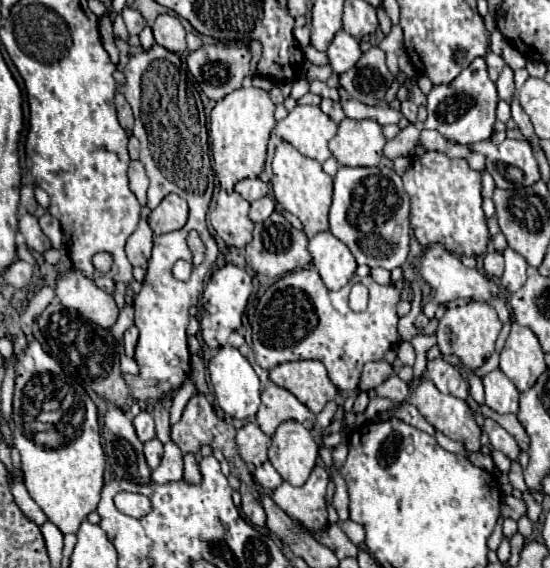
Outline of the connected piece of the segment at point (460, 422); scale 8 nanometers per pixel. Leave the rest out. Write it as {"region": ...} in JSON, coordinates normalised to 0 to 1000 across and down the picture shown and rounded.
{"region":[[[767,667],[760,685],[738,702],[756,713],[771,738],[811,769],[844,783],[847,794],[873,794],[873,752],[844,702],[807,695],[782,667]]]}

